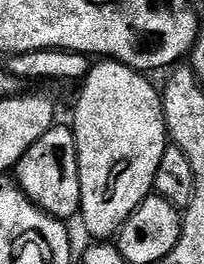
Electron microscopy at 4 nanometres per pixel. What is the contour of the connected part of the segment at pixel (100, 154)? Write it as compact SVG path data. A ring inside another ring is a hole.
M103 59L92 66L87 78L81 83L83 92L79 95L73 122L81 181L79 215L83 219L84 229L95 241L107 241L118 236L123 222L152 194L157 165L161 165L161 157L169 145L163 116L163 97L160 88L154 87L147 79L150 78L144 72L135 71L116 59Z

